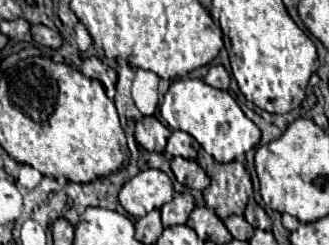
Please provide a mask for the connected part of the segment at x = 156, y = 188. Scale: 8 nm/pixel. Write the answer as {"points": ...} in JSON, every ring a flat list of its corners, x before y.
{"points":[[158,169,140,171,136,177,124,183,118,195,120,205,136,219,144,217,152,209,160,209,164,203,172,201,172,197,172,181,164,171]]}

